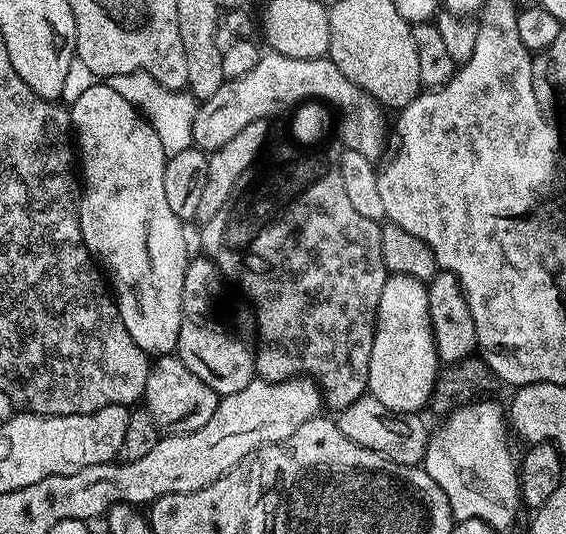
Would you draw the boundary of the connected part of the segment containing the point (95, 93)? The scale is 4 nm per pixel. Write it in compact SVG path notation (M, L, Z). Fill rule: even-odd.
M95 84L88 88L88 92L82 93L72 103L69 111L70 125L76 131L76 142L80 147L78 215L84 244L104 267L112 283L112 293L124 320L124 328L128 328L128 336L132 336L134 343L147 356L175 353L182 323L184 272L188 253L186 234L182 231L183 219L172 212L168 199L164 197L164 168L168 155L160 144L160 136L156 136L138 109L128 104L128 100L124 100L124 96L120 96L120 92L108 84Z

